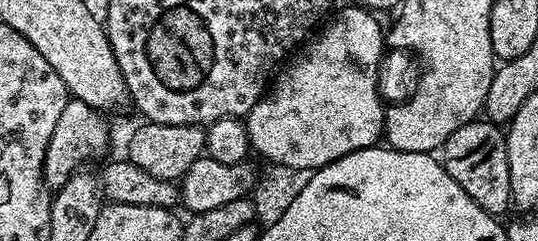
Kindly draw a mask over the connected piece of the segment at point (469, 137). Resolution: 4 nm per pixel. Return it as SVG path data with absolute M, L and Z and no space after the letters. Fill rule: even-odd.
M477 121L462 125L442 148L442 162L446 173L466 189L468 196L486 213L503 216L507 207L513 206L510 193L510 161L506 157L506 135L491 121ZM484 122L484 123L483 123Z

